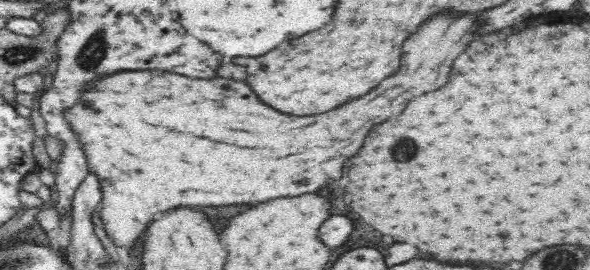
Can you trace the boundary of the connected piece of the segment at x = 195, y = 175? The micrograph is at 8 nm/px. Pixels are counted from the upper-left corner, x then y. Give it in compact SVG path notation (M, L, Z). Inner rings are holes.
M465 16L465 20L457 20L457 24L453 24L453 20L429 20L429 24L405 44L401 72L397 72L397 76L389 76L389 80L383 80L373 92L357 100L313 116L295 116L275 110L265 104L249 84L237 80L199 80L143 70L127 71L125 76L105 80L97 92L85 92L81 96L82 102L71 108L67 116L87 149L88 171L99 175L103 189L100 218L109 238L115 246L130 251L135 242L143 238L153 216L169 208L269 202L275 198L317 192L325 180L341 176L343 158L353 156L363 146L365 136L375 124L401 114L415 96L445 84L453 60L469 42L469 28L473 28L473 16Z

